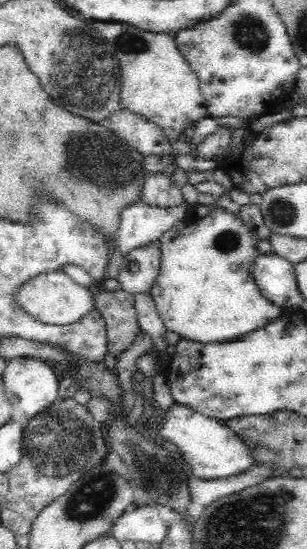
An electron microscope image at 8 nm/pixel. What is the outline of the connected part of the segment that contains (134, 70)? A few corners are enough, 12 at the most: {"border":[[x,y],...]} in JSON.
{"border":[[94,22],[121,70],[119,105],[171,142],[208,117],[170,33]]}

